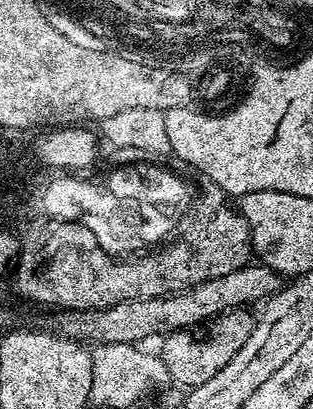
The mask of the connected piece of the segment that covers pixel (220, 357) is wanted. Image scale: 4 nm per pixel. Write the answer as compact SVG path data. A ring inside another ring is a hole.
M229 309L221 315L216 316L207 324L208 336L205 339L195 339L193 332L188 329L171 332L163 336L164 343L158 348L158 354L163 359L166 369L169 370L169 377L173 384L183 389L191 389L210 381L218 369L224 368L230 357L242 349L246 337L250 337L252 324L254 322L253 312L248 309Z

